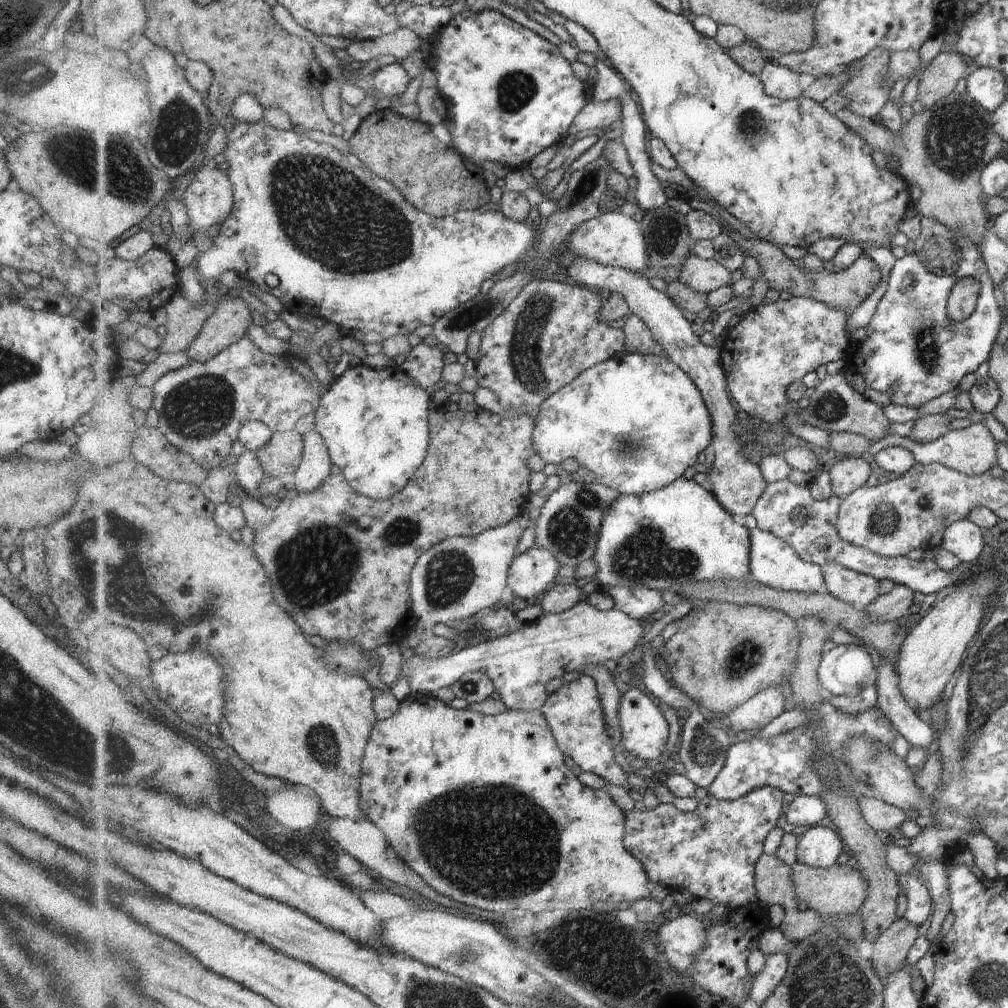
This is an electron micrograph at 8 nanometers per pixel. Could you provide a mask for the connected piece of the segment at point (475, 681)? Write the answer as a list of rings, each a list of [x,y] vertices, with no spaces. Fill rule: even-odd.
[[[481,670],[464,674],[451,688],[455,697],[462,698],[471,705],[489,699],[497,689],[490,674]]]

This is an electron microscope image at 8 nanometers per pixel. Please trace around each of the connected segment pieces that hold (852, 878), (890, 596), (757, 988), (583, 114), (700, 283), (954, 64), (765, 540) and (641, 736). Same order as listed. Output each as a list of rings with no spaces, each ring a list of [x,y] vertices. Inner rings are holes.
[[[803,863],[792,866],[792,875],[796,899],[805,902],[819,916],[834,917],[859,912],[868,895],[869,885],[858,868],[836,864],[831,868],[818,869]]]
[[[895,585],[886,595],[878,596],[865,607],[870,620],[884,623],[901,619],[909,614],[909,606],[919,597],[910,588]]]
[[[773,953],[766,956],[766,960],[765,969],[754,976],[749,996],[758,1006],[761,1006],[781,984],[790,965],[790,958],[785,953]]]
[[[608,98],[601,101],[589,103],[580,113],[570,134],[579,134],[583,130],[594,130],[597,128],[606,131],[618,125],[622,118],[622,102],[619,99]]]
[[[695,254],[689,256],[680,268],[678,276],[690,289],[710,295],[731,282],[731,273],[714,259],[704,259]]]
[[[948,52],[936,55],[919,76],[916,91],[916,107],[929,110],[936,102],[954,92],[960,78],[966,78],[967,66],[961,62],[960,53]]]
[[[761,528],[751,530],[750,539],[753,580],[784,591],[815,594],[828,592],[822,567],[804,561],[787,541]]]
[[[630,688],[622,695],[618,715],[622,743],[629,757],[649,761],[659,758],[665,752],[671,732],[669,732],[669,722],[665,720],[665,716],[663,716],[659,707],[647,694],[636,688]]]

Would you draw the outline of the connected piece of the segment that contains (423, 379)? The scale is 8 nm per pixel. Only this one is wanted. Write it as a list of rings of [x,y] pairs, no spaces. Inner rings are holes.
[[[419,343],[406,355],[406,360],[400,368],[409,373],[423,388],[433,388],[442,379],[443,352],[444,348],[440,345]]]

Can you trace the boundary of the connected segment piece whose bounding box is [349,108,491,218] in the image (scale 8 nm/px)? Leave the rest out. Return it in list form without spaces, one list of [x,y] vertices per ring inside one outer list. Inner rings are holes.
[[[391,108],[379,109],[364,118],[349,140],[350,152],[355,153],[367,167],[379,176],[391,181],[407,200],[419,210],[441,218],[454,215],[469,209],[481,208],[491,202],[491,194],[487,187],[487,176],[483,176],[483,168],[470,158],[463,156],[457,148],[444,144],[431,131],[432,125],[407,118]]]

